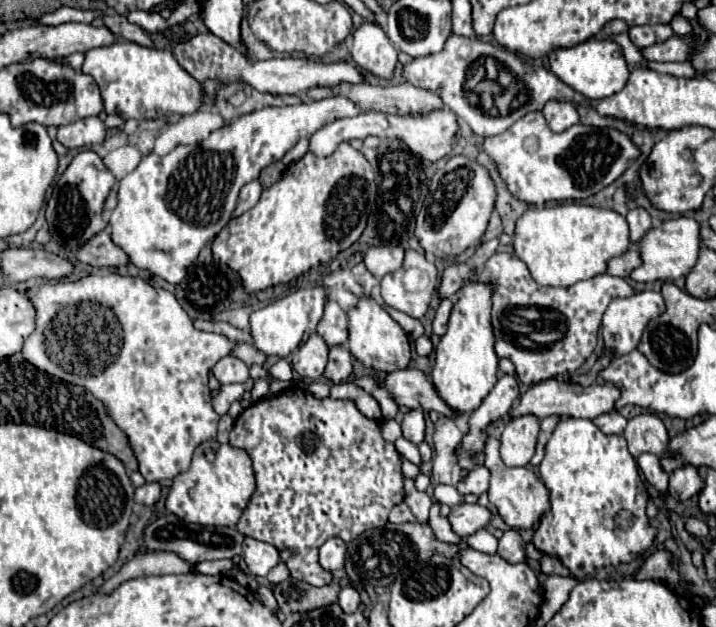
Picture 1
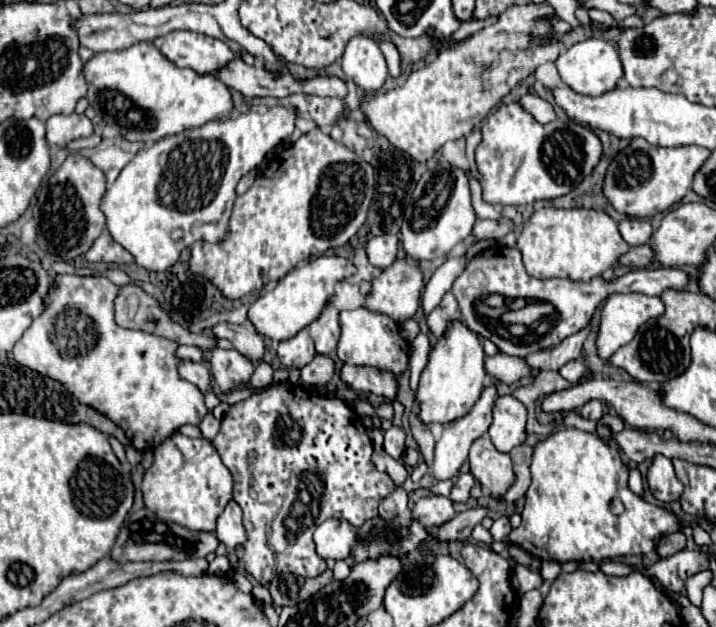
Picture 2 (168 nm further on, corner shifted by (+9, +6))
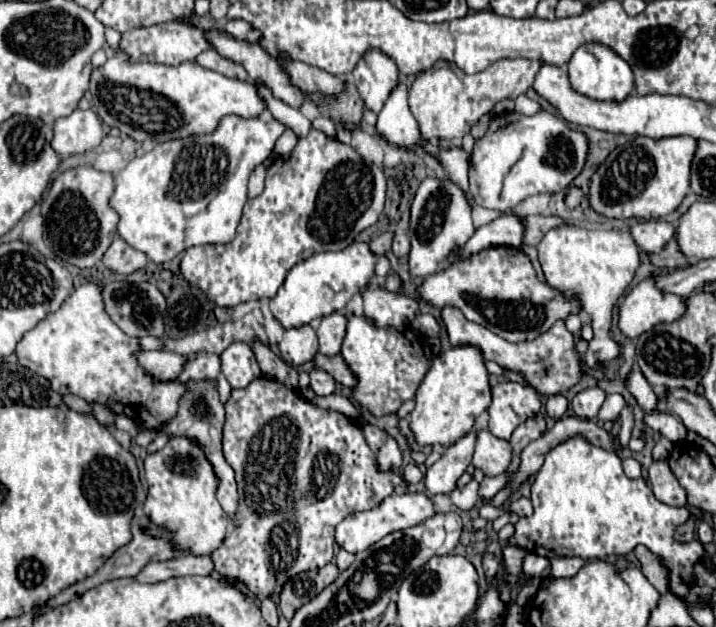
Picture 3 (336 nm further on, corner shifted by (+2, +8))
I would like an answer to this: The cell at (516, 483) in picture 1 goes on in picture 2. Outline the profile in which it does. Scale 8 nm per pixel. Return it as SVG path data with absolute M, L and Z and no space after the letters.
M480 436L470 448L470 472L474 478L490 492L494 500L502 500L502 494L514 484L514 468L508 454L502 454L494 448L490 438Z

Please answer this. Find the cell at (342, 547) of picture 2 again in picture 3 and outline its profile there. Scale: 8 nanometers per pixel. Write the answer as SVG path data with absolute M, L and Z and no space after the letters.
M393 494L393 496L387 496L377 508L371 508L371 510L365 510L365 512L355 512L355 514L347 516L337 526L335 540L347 552L357 554L357 552L363 552L365 548L373 546L383 536L387 536L395 530L405 530L405 528L417 526L417 524L425 522L427 518L431 518L433 514L435 514L433 500L427 494Z

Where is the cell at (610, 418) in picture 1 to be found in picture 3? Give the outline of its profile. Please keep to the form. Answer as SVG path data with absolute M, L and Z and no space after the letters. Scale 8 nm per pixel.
M585 388L581 392L575 394L571 406L573 406L573 412L579 416L579 418L597 418L597 412L605 400L605 392L601 388Z

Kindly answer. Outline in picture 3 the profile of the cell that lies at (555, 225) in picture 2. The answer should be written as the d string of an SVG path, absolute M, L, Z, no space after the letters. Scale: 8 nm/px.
M559 226L543 236L537 252L547 282L565 296L577 298L581 308L591 318L593 340L589 342L589 350L585 354L587 366L595 368L597 364L617 360L621 346L611 336L611 316L615 302L631 284L639 266L639 248L633 236L605 230L585 230L581 226Z

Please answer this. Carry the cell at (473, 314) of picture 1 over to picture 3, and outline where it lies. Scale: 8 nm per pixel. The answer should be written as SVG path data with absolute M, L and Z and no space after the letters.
M459 346L459 348L453 348L453 350L441 352L433 360L433 364L427 370L423 382L419 384L419 390L417 390L417 406L409 414L409 426L411 426L411 432L415 436L415 442L419 446L435 446L435 444L441 444L443 448L455 444L461 436L465 436L467 432L473 430L475 418L481 412L485 412L489 408L489 404L491 404L489 372L485 368L485 362L483 362L483 356L481 356L479 348L475 348L475 346Z

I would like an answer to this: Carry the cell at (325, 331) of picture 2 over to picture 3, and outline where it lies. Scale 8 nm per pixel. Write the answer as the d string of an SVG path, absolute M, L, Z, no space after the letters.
M333 312L329 316L321 318L321 324L317 326L319 336L319 352L325 356L337 356L345 338L347 318L343 312Z

